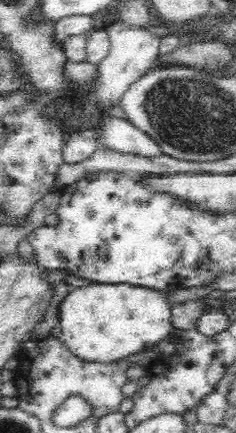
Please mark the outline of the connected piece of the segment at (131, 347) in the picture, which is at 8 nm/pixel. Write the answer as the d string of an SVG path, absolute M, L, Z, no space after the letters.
M90 284L76 288L60 304L59 320L62 329L61 340L66 344L69 352L86 363L113 364L128 360L128 356L138 354L146 348L154 346L174 332L171 306L166 296L141 287L128 284L100 285Z

